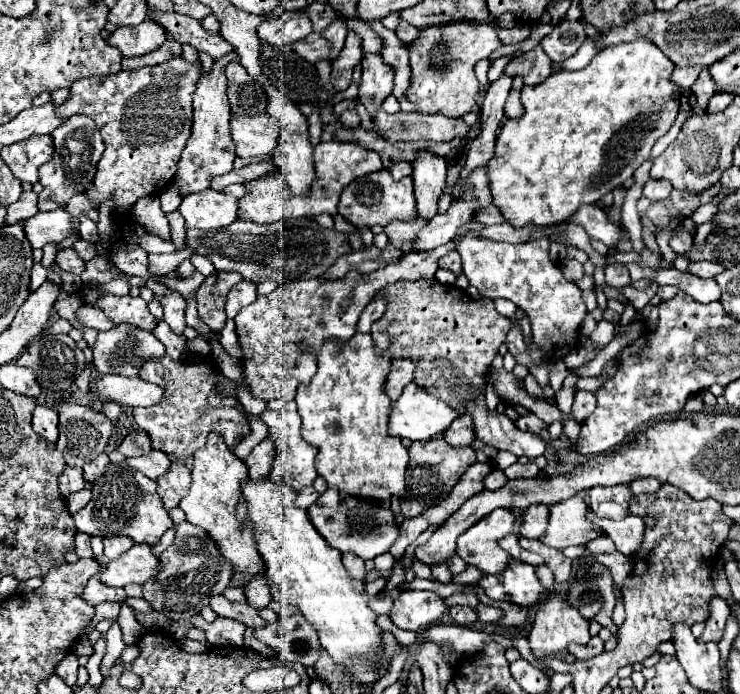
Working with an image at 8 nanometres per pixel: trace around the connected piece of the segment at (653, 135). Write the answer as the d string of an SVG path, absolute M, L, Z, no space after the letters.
M640 38L630 44L604 48L582 70L560 70L540 86L524 86L522 104L526 112L522 118L506 120L486 168L492 204L500 208L506 222L514 230L528 224L538 228L560 224L576 214L582 204L594 204L604 194L622 186L650 156L654 142L676 120L680 100L676 98L676 84L670 80L672 70L672 60L660 54L652 42Z

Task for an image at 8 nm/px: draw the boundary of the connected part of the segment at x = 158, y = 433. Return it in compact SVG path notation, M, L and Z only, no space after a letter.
M168 354L162 358L150 358L140 366L138 376L146 382L154 382L164 388L164 402L150 408L134 408L134 422L150 436L152 450L160 450L178 460L190 458L198 448L206 444L210 432L220 434L226 446L234 448L250 434L248 418L236 398L224 398L218 386L218 370L206 362L182 362L172 360Z

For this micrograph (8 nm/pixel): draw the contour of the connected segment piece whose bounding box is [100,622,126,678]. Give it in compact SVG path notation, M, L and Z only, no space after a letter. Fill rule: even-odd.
M114 622L112 628L106 632L106 642L108 642L108 644L106 644L106 654L104 654L102 666L100 666L104 678L108 676L110 668L114 666L114 660L116 660L116 658L122 654L122 650L126 648L126 644L124 644L124 640L122 640L122 634L120 634L120 628L118 628L116 622Z

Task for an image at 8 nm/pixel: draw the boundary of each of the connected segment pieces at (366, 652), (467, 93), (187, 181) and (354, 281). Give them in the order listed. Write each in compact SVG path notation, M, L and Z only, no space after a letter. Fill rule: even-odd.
M266 476L258 482L242 482L242 500L238 506L240 526L250 524L256 548L266 564L266 578L272 600L286 600L302 610L304 618L316 630L322 648L342 664L354 656L378 656L382 650L382 630L376 626L376 612L368 608L364 582L352 580L342 566L340 552L330 548L316 532L306 510L294 504L298 492L286 482L274 482Z
M452 22L444 26L432 26L422 30L420 38L410 46L410 68L412 78L404 96L416 104L420 114L442 112L448 118L464 116L478 102L478 80L474 74L474 64L488 58L496 48L500 48L496 36L496 22L472 24L472 22Z
M234 52L214 60L210 72L202 72L196 84L196 92L194 92L194 126L192 126L192 136L188 138L188 144L182 152L182 158L178 162L178 178L176 184L182 190L182 196L186 196L188 192L198 192L202 188L210 186L210 180L214 176L226 174L232 170L232 162L236 158L236 146L230 138L230 106L228 106L228 98L226 98L226 88L228 88L228 80L224 76L224 68L238 60L238 56Z
M458 238L430 252L408 252L398 264L390 264L370 274L352 270L338 280L312 278L286 282L280 284L270 296L258 296L252 304L244 306L234 320L250 394L260 400L294 400L296 386L312 380L312 362L316 362L322 344L328 340L348 342L356 332L360 312L378 290L396 280L434 278L438 260L456 250L456 246Z

